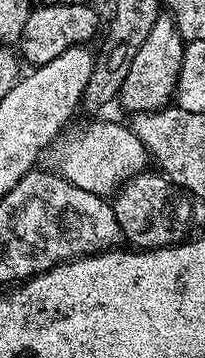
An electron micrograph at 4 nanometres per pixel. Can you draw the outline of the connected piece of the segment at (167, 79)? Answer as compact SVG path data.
M161 16L149 28L149 36L145 36L145 44L137 48L137 56L133 56L133 64L129 64L129 72L119 89L118 101L130 112L164 109L175 97L175 84L179 79L179 68L183 63L185 43L179 35L178 28L170 16Z

